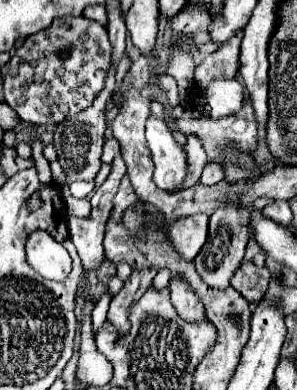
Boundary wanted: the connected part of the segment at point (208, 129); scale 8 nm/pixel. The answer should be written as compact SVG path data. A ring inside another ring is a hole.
M245 100L241 112L221 118L221 120L211 120L211 118L179 118L173 122L179 132L187 134L199 134L205 142L207 150L207 162L215 158L223 158L223 148L229 142L237 142L243 150L251 152L257 146L257 120L253 116L251 104Z

